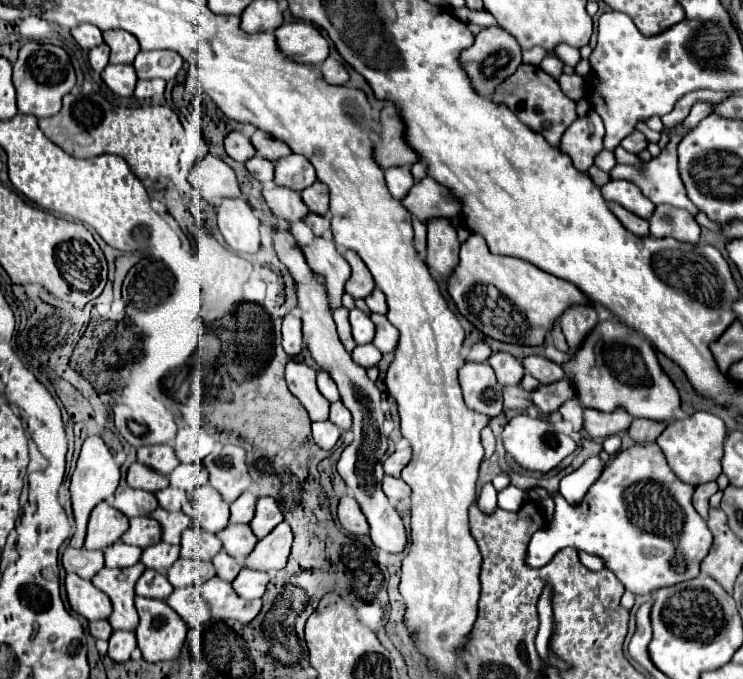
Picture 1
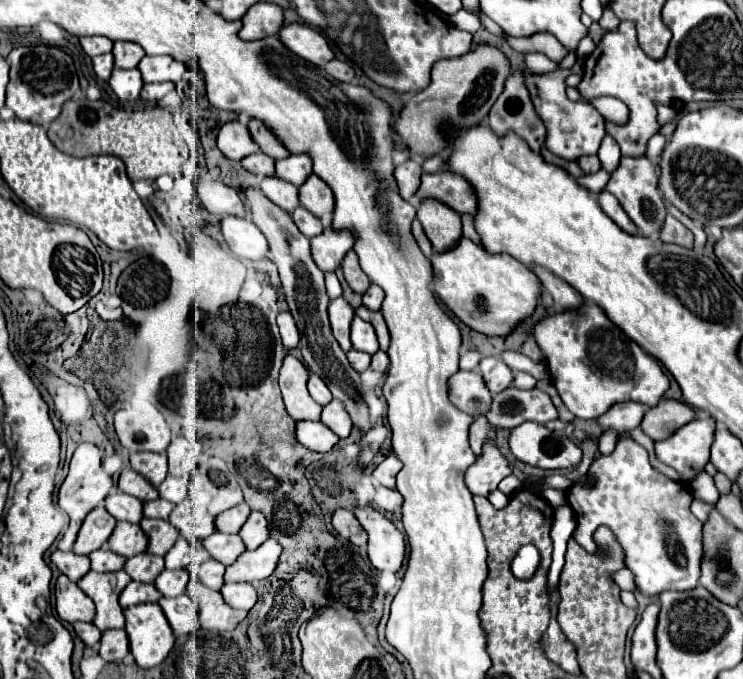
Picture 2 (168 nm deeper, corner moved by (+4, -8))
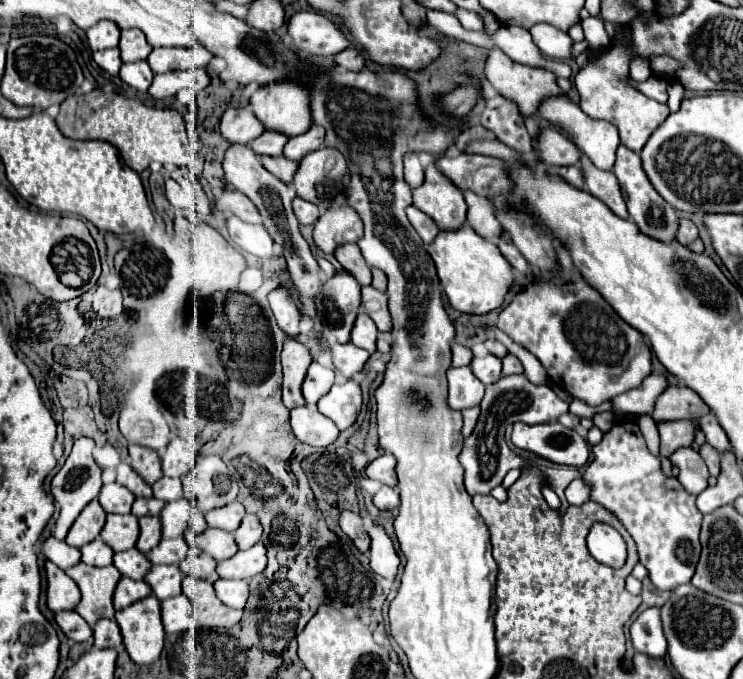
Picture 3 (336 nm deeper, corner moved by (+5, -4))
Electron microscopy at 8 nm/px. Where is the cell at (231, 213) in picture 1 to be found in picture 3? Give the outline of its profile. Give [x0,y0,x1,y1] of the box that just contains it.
[228,217,274,257]

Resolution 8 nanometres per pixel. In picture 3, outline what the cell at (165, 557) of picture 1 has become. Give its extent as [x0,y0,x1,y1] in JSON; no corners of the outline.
[112,547,150,579]

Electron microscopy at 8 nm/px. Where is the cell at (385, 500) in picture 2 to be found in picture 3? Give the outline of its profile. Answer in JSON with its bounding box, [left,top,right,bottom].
[374,485,400,511]

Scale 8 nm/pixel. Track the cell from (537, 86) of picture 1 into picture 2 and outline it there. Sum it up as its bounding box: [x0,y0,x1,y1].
[487,71,547,153]

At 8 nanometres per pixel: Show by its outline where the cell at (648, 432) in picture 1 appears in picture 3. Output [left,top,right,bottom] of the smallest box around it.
[652,385,710,421]

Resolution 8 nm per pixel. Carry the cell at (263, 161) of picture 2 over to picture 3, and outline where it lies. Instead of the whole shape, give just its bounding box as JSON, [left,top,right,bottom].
[250,131,288,157]

